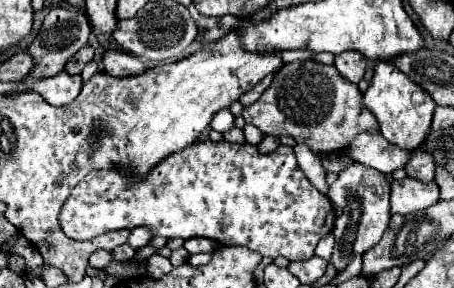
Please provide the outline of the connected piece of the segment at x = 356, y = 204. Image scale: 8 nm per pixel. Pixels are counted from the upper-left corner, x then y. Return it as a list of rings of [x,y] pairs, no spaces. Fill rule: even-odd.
[[[354,163],[350,167],[346,167],[338,179],[330,185],[330,201],[334,203],[334,207],[340,207],[344,213],[336,219],[334,223],[334,237],[336,237],[336,245],[330,257],[330,265],[336,271],[344,271],[346,263],[356,255],[366,253],[372,245],[376,245],[384,231],[388,229],[390,223],[390,213],[388,213],[388,189],[390,189],[390,181],[386,179],[384,173],[364,167],[360,163]]]

